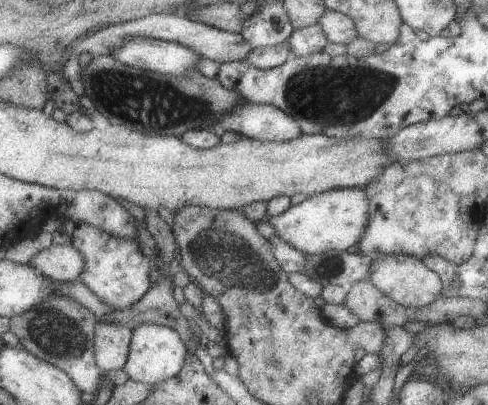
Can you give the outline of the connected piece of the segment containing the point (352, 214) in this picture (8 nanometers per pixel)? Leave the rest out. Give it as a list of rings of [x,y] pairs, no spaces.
[[[332,189],[312,197],[306,197],[299,204],[290,206],[284,214],[268,218],[268,221],[274,226],[278,236],[290,242],[292,247],[302,251],[305,255],[329,250],[355,250],[369,221],[369,196],[364,189]]]

